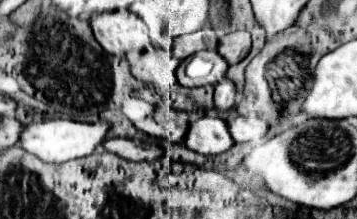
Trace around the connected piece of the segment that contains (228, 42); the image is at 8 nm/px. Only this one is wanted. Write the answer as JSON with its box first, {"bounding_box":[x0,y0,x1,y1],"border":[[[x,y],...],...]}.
{"bounding_box":[217,31,251,65],"border":[[[231,31],[219,39],[217,53],[229,63],[235,65],[251,51],[251,35],[245,31]]]}

